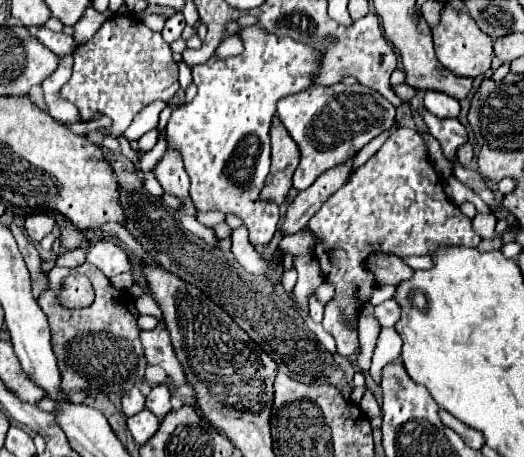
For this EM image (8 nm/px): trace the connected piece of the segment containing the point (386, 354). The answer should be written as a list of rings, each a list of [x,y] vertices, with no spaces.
[[[390,327],[390,329],[382,329],[380,335],[378,335],[378,343],[376,343],[376,349],[374,349],[374,357],[372,357],[372,367],[370,367],[370,375],[380,381],[380,369],[396,359],[400,355],[400,349],[402,349],[402,339],[400,339],[400,333]]]

